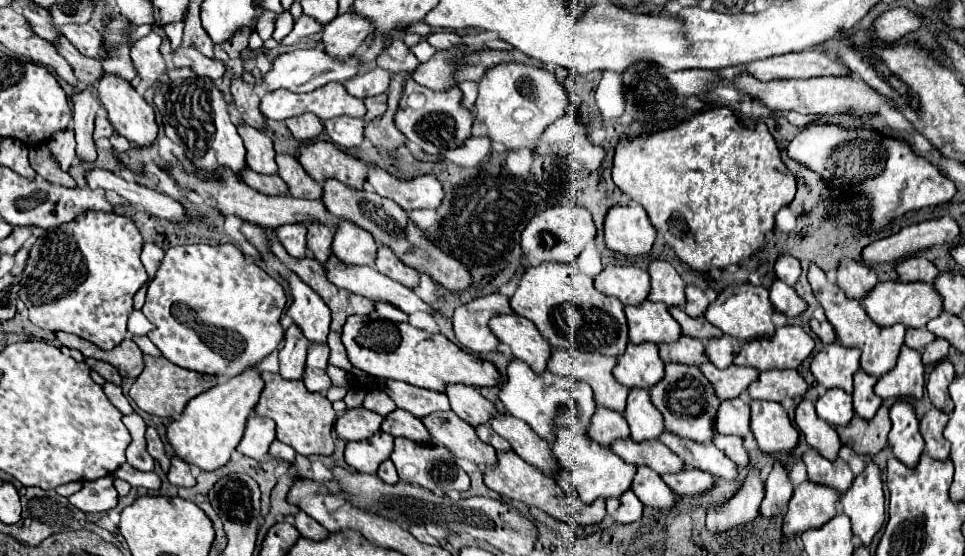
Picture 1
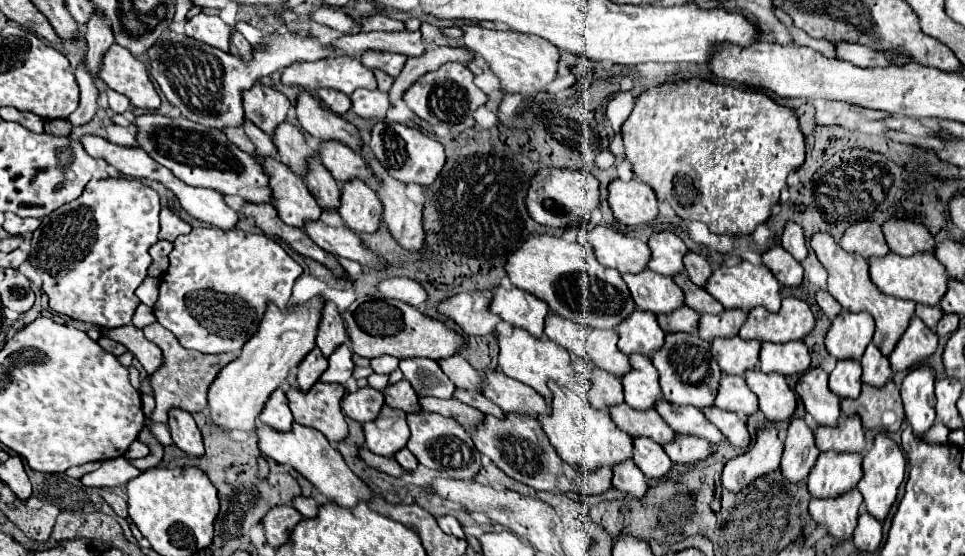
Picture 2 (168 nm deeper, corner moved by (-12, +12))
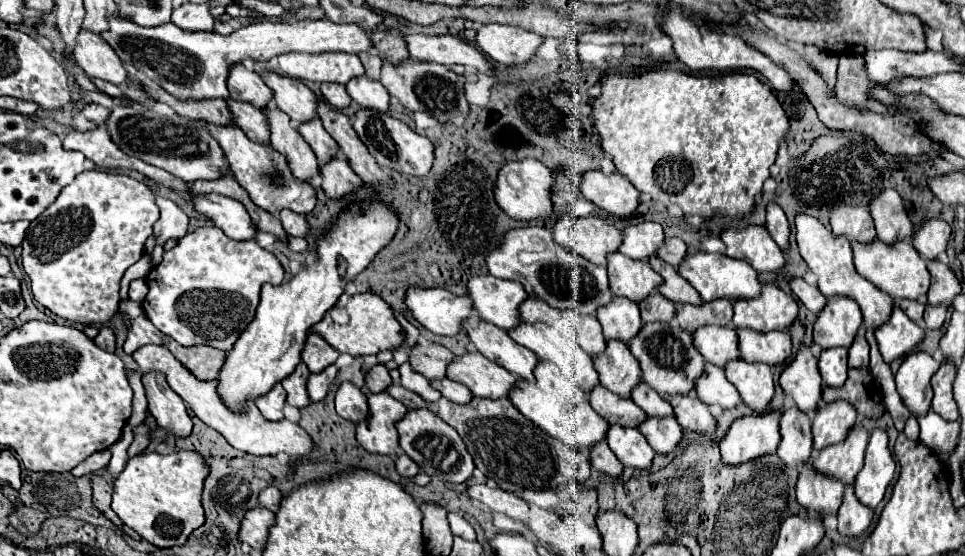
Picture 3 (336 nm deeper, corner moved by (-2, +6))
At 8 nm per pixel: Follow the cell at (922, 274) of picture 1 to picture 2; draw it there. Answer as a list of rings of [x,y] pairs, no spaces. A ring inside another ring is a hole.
[[[888,218],[882,224],[884,238],[892,252],[900,256],[912,256],[916,252],[932,252],[934,238],[924,224],[912,222],[910,218]]]

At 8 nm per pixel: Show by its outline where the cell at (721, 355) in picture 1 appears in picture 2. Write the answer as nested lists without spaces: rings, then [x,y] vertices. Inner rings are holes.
[[[724,310],[718,316],[702,314],[698,320],[698,334],[704,340],[714,340],[718,336],[734,336],[744,324],[746,314],[742,310]]]

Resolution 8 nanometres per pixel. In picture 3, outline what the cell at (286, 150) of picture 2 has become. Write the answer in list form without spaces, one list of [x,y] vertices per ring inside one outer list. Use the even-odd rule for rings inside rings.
[[[226,100],[230,112],[236,118],[236,124],[250,136],[250,140],[258,144],[270,144],[270,128],[268,128],[268,118],[258,112],[258,108],[250,108],[250,104],[242,104],[236,100]]]

